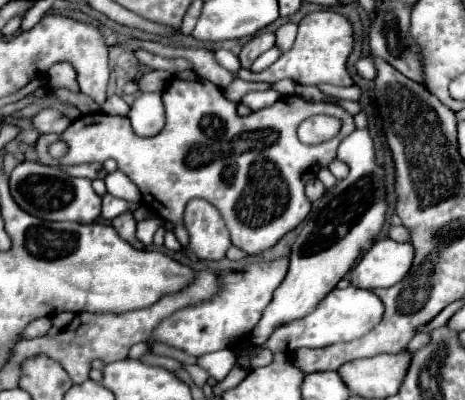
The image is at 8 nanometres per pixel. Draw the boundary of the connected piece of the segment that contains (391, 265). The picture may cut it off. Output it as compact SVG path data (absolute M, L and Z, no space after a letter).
M390 238L376 240L358 260L352 270L352 284L358 288L390 288L398 284L410 270L414 260L414 248L406 242L394 242Z

